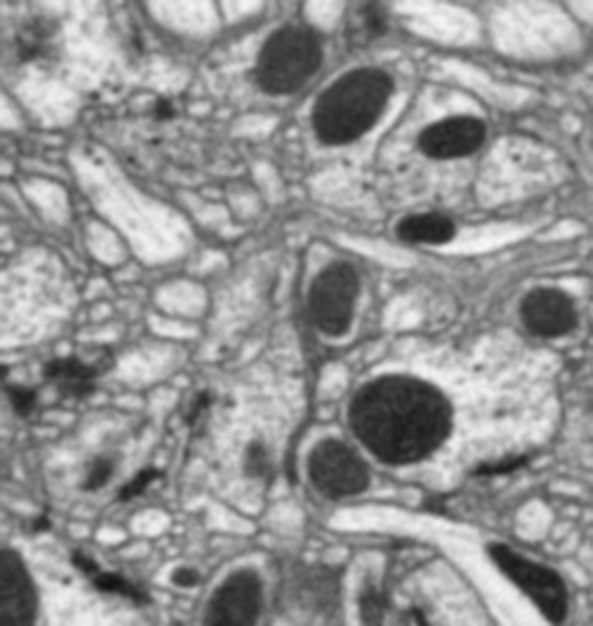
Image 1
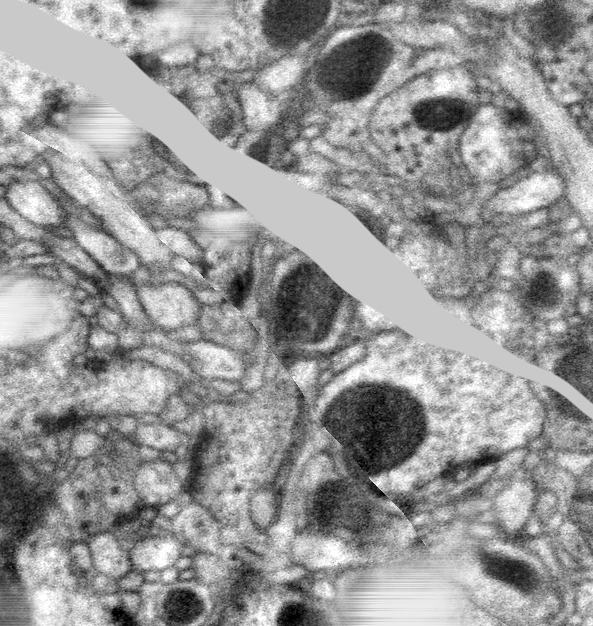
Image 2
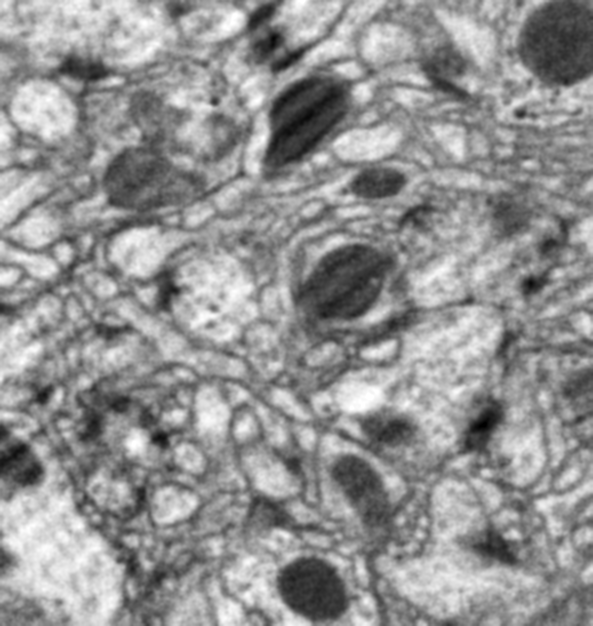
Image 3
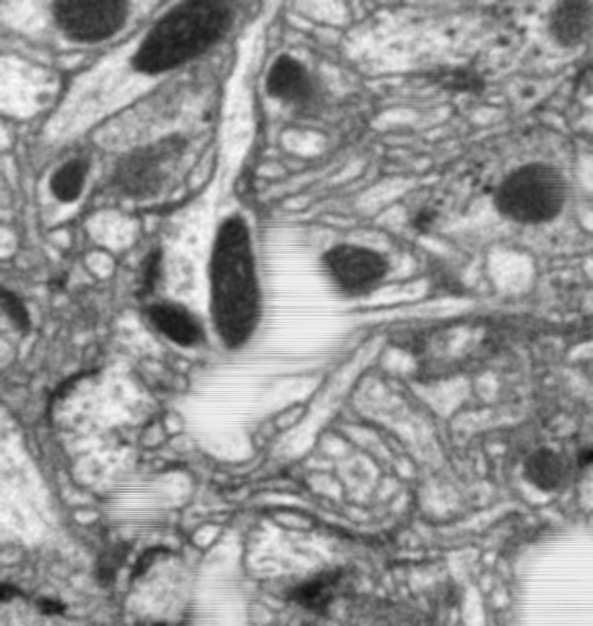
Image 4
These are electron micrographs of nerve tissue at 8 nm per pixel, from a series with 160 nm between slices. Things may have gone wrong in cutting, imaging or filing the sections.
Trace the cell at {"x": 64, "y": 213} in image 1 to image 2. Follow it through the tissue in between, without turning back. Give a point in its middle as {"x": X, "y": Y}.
{"x": 28, "y": 198}

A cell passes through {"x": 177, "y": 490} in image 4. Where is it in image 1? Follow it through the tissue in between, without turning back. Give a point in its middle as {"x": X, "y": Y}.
{"x": 151, "y": 521}

